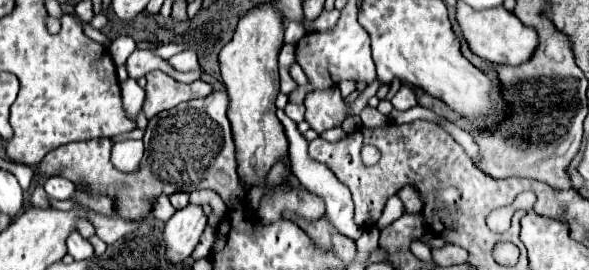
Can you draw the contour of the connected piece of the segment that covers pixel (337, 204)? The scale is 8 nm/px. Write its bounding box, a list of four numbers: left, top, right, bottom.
[277,109,361,241]

